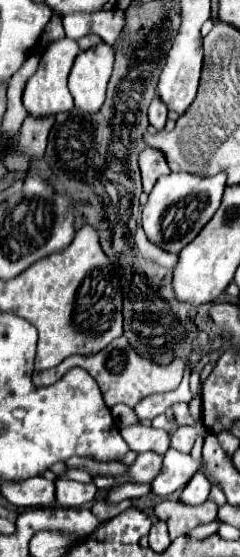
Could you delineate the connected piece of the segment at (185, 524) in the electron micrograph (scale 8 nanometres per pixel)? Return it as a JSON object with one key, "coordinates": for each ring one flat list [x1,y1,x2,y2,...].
{"coordinates":[[211,499,197,507,187,507,179,501,161,501,155,505,155,515,167,523,170,538,177,539,179,535,185,535,199,525,215,521,217,505]]}

